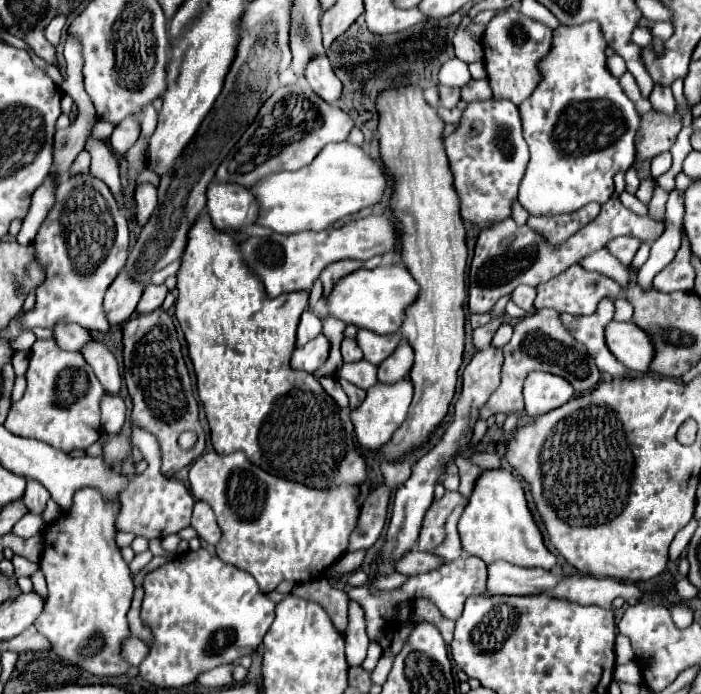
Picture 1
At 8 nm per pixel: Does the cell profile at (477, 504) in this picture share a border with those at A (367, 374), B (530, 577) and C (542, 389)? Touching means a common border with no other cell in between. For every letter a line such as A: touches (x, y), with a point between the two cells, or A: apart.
A: apart
B: touches (521, 566)
C: apart

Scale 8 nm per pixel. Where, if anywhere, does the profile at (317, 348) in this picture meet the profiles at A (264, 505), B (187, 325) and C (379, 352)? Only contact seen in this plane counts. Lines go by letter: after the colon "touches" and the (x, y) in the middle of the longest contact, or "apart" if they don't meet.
A: apart
B: touches (296, 368)
C: apart

